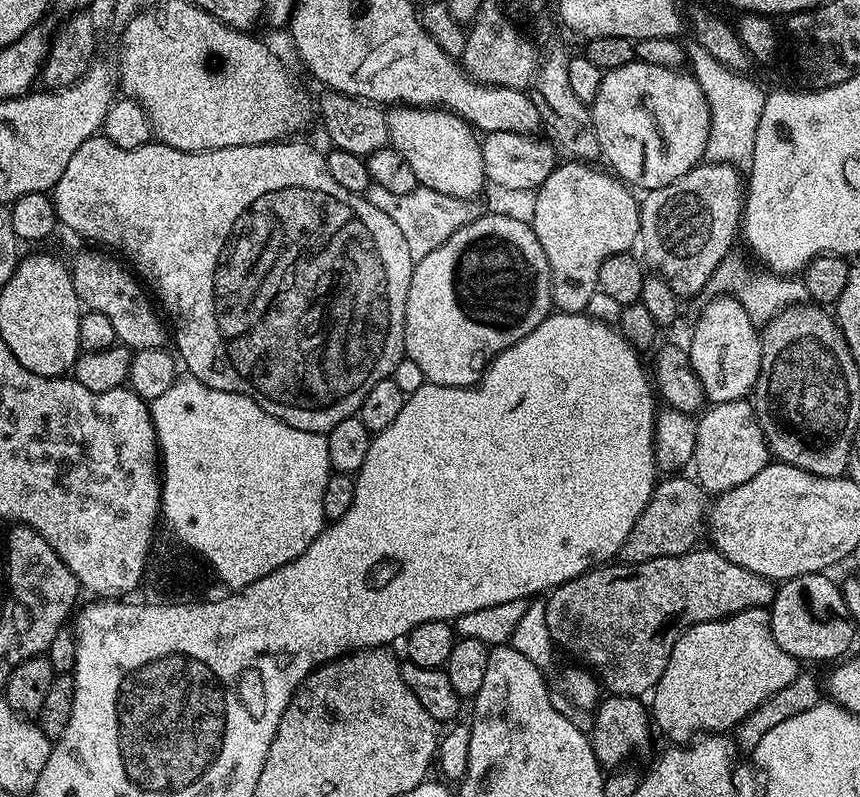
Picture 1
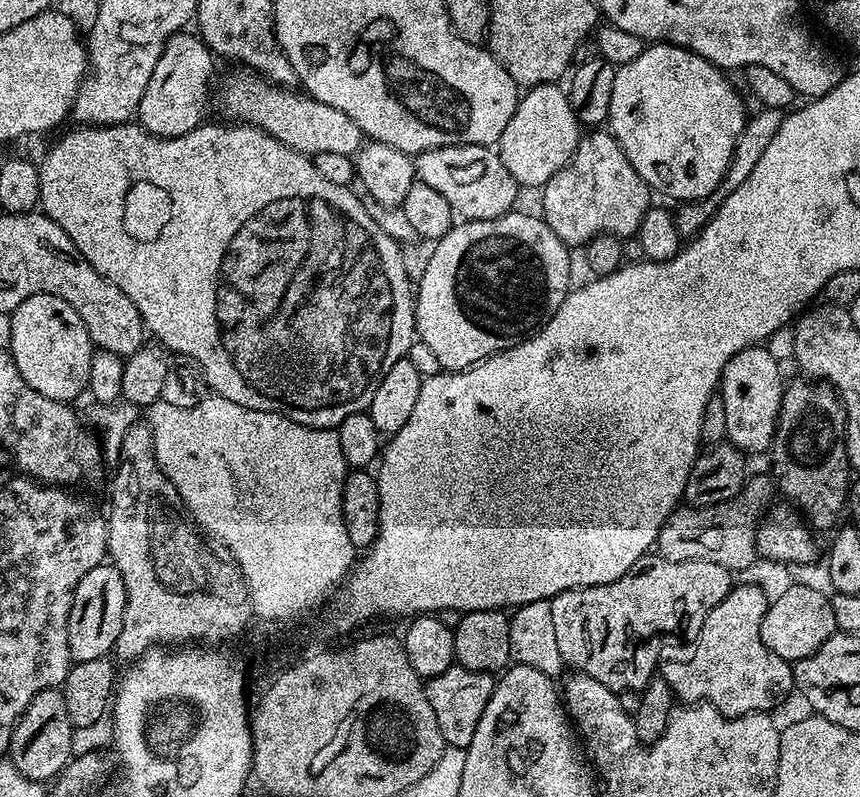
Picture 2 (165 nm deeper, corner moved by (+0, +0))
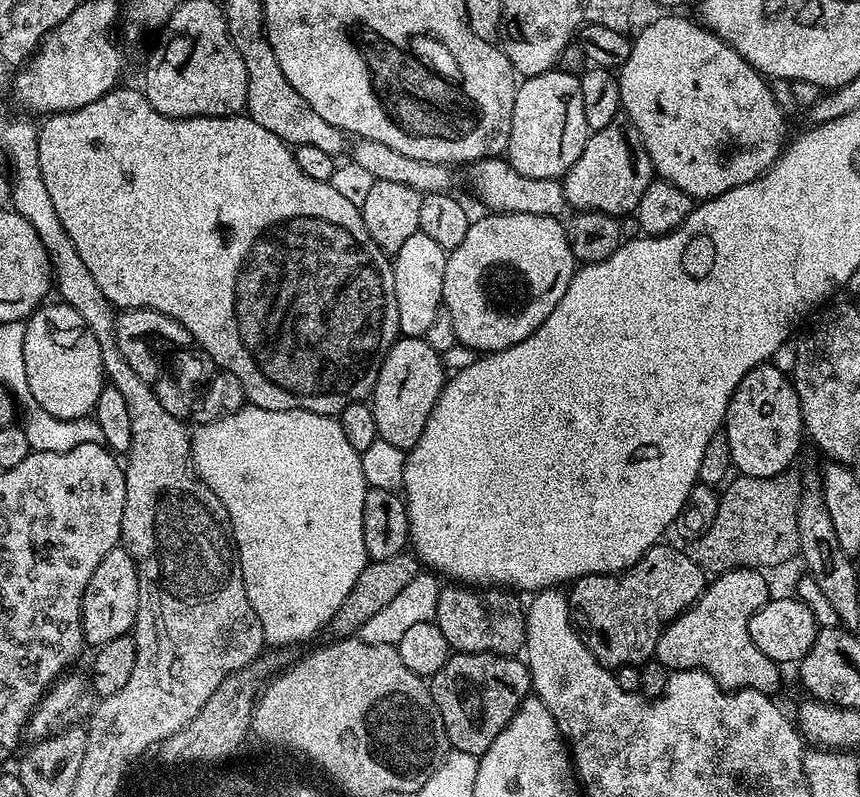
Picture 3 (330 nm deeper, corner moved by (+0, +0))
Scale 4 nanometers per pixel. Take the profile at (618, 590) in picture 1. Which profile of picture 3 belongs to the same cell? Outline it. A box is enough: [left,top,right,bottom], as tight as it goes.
[566,542,706,670]

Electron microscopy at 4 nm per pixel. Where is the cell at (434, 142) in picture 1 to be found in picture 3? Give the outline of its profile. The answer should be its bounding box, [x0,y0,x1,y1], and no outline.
[466,156,569,218]

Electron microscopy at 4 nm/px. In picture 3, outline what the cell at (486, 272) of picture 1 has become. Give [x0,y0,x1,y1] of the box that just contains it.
[442,212,578,354]

